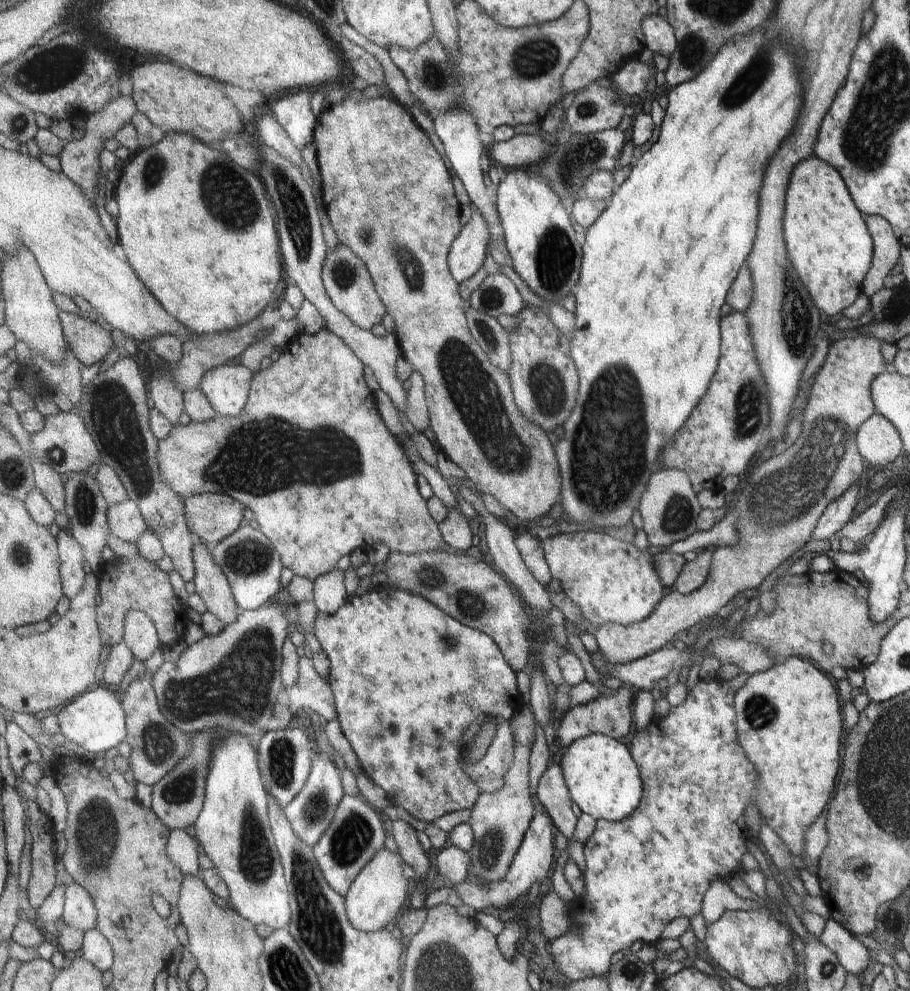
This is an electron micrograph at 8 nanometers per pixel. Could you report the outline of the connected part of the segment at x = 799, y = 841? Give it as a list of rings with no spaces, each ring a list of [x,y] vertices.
[[[789,656],[781,663],[775,663],[771,668],[760,673],[749,675],[744,686],[734,692],[737,696],[737,730],[736,736],[741,736],[741,748],[745,748],[744,755],[749,756],[749,762],[760,776],[760,787],[755,806],[764,822],[785,843],[793,858],[799,858],[804,847],[804,832],[808,826],[825,810],[833,792],[833,782],[839,766],[839,745],[843,739],[843,725],[841,708],[839,708],[838,691],[833,688],[827,676],[807,659],[799,656]]]

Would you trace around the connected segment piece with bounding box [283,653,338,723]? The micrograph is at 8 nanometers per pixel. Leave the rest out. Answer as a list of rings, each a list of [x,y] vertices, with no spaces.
[[[306,653],[300,658],[300,675],[295,686],[285,687],[283,692],[290,700],[293,716],[299,708],[315,711],[328,723],[338,718],[333,689],[327,678],[323,678],[315,668],[311,656]]]

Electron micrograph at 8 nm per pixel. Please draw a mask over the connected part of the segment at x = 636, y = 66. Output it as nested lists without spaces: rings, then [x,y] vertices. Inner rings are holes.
[[[633,58],[633,60],[625,63],[614,75],[610,76],[609,83],[637,98],[639,94],[643,94],[645,88],[647,88],[649,78],[653,78],[656,72],[657,68],[654,67],[654,64],[649,67],[647,64],[640,62],[638,58]]]

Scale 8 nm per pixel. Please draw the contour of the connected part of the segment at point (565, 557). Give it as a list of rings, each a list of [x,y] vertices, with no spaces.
[[[582,530],[544,540],[552,575],[570,600],[579,606],[585,626],[594,630],[605,623],[640,623],[656,610],[669,592],[659,576],[655,556],[609,534]]]

